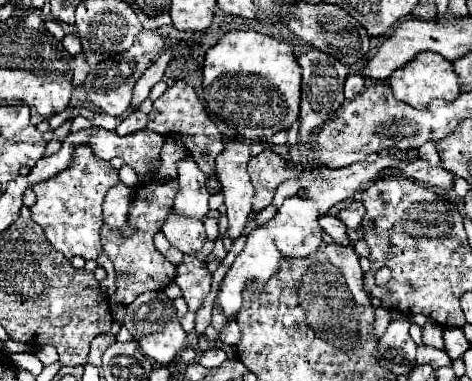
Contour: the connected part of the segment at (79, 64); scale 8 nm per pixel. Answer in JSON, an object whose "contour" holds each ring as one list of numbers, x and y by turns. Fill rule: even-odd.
{"contour":[[79,54,75,58,75,68,73,68,73,86,81,86,85,76,87,76,87,72,89,72,89,64,87,64,85,56]]}

